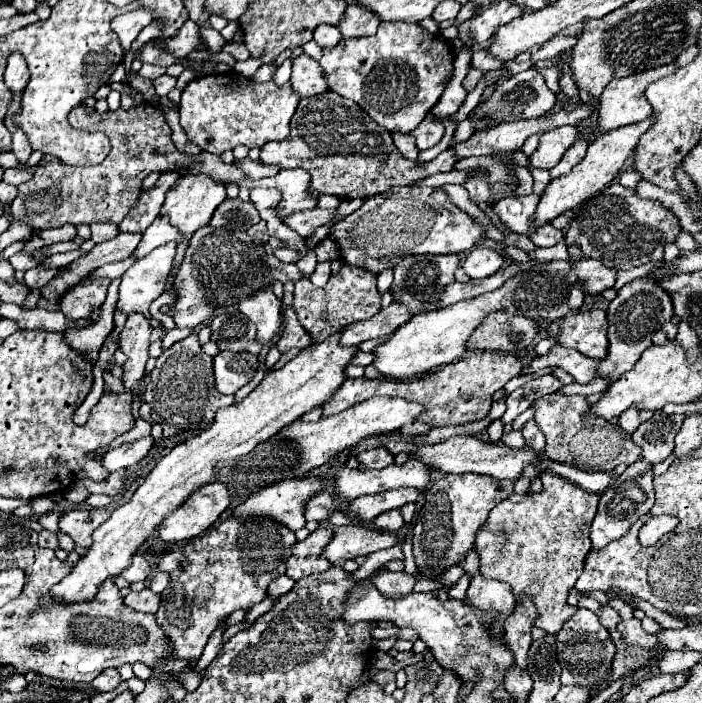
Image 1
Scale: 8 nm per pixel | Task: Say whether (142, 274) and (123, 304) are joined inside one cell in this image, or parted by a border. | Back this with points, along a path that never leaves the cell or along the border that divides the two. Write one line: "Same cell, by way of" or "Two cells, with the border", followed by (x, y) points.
Same cell, by way of (130, 288)

